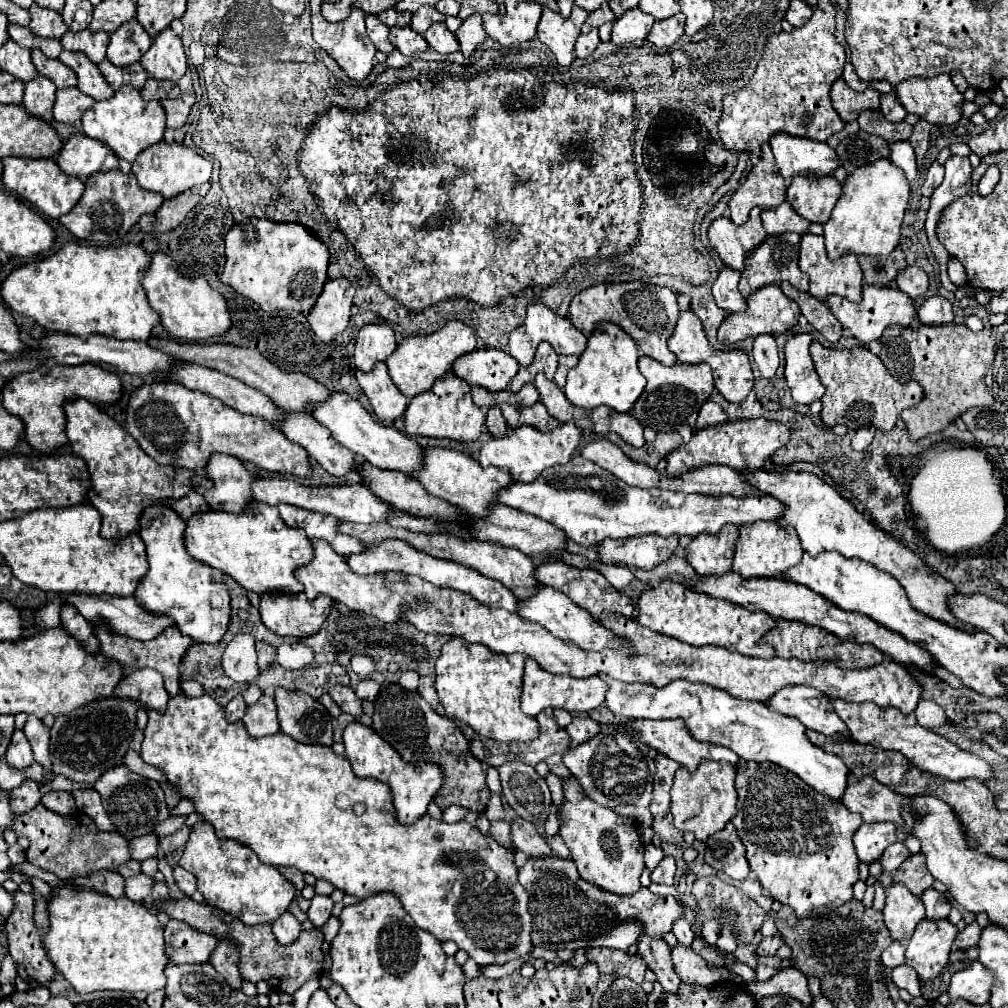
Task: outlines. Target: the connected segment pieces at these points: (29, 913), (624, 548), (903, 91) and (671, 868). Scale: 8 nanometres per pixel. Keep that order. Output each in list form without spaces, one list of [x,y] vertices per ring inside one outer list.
[[[15,892],[13,900],[15,908],[5,924],[9,954],[17,964],[25,964],[27,976],[47,986],[55,974],[55,966],[45,956],[41,930],[33,922],[33,896]]]
[[[631,536],[627,540],[603,540],[603,544],[599,544],[599,558],[603,564],[627,564],[651,570],[673,556],[677,540],[677,536]]]
[[[949,74],[903,80],[903,84],[895,88],[895,94],[909,114],[927,120],[929,124],[951,126],[963,116],[965,98],[955,88]]]
[[[665,856],[665,858],[659,862],[659,866],[651,872],[651,880],[657,882],[657,884],[667,884],[667,886],[671,886],[671,884],[673,884],[675,870],[677,870],[677,866],[675,866],[675,858]]]

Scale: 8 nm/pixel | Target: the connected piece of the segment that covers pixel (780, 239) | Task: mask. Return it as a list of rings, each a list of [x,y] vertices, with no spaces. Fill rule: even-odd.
[[[779,234],[779,236],[767,236],[767,240],[755,248],[749,256],[747,256],[747,268],[741,272],[741,282],[739,282],[739,290],[745,298],[749,298],[751,292],[769,286],[769,284],[781,284],[781,282],[789,282],[793,284],[797,290],[807,290],[809,284],[809,276],[805,272],[799,270],[797,266],[797,258],[799,258],[799,240],[801,234]]]

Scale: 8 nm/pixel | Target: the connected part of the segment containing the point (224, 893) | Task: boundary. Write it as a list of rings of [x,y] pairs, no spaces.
[[[197,822],[191,826],[189,840],[185,844],[179,866],[193,872],[197,888],[205,896],[207,904],[243,920],[245,924],[271,924],[275,922],[295,898],[295,888],[285,880],[275,866],[263,864],[251,848],[237,840],[219,840],[211,824]]]

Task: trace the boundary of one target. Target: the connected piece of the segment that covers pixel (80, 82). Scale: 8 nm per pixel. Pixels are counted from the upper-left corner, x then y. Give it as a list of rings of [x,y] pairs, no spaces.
[[[63,50],[59,62],[69,66],[77,74],[77,88],[83,94],[91,96],[93,100],[109,100],[113,96],[113,90],[105,84],[99,68],[83,52]]]

